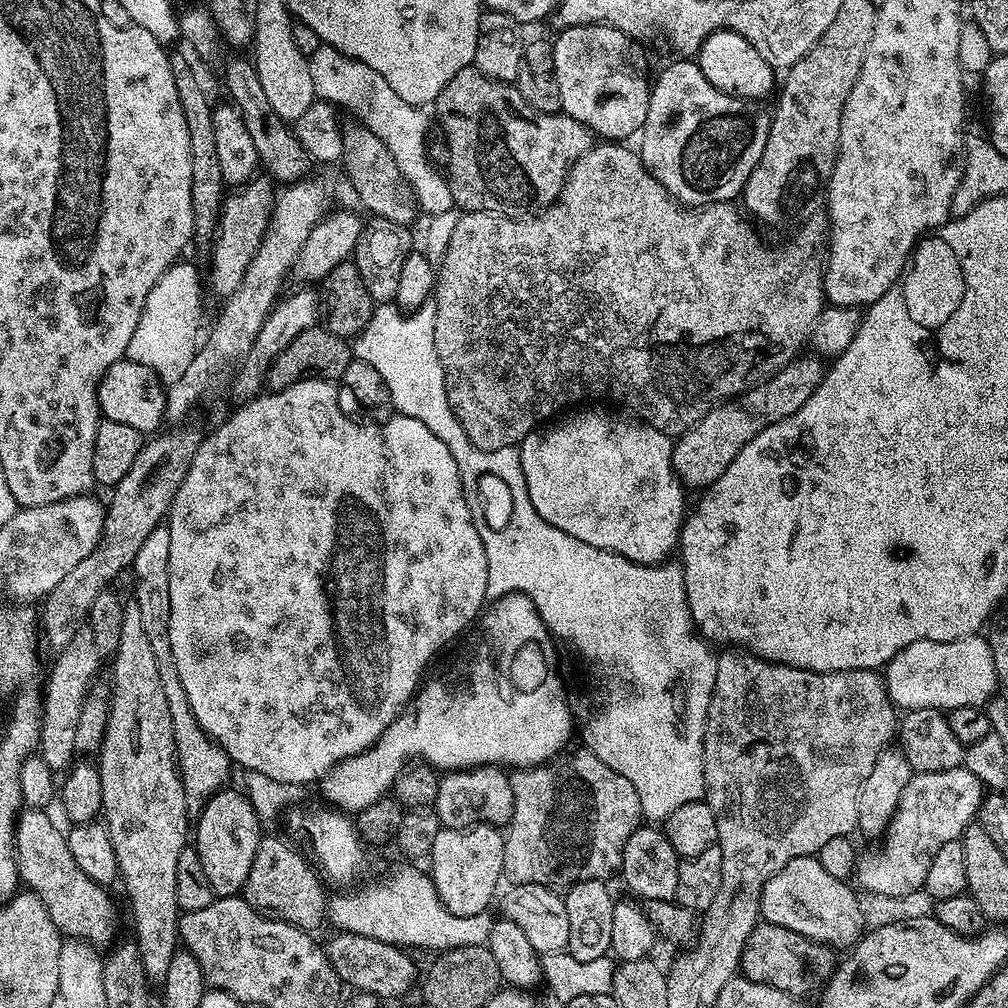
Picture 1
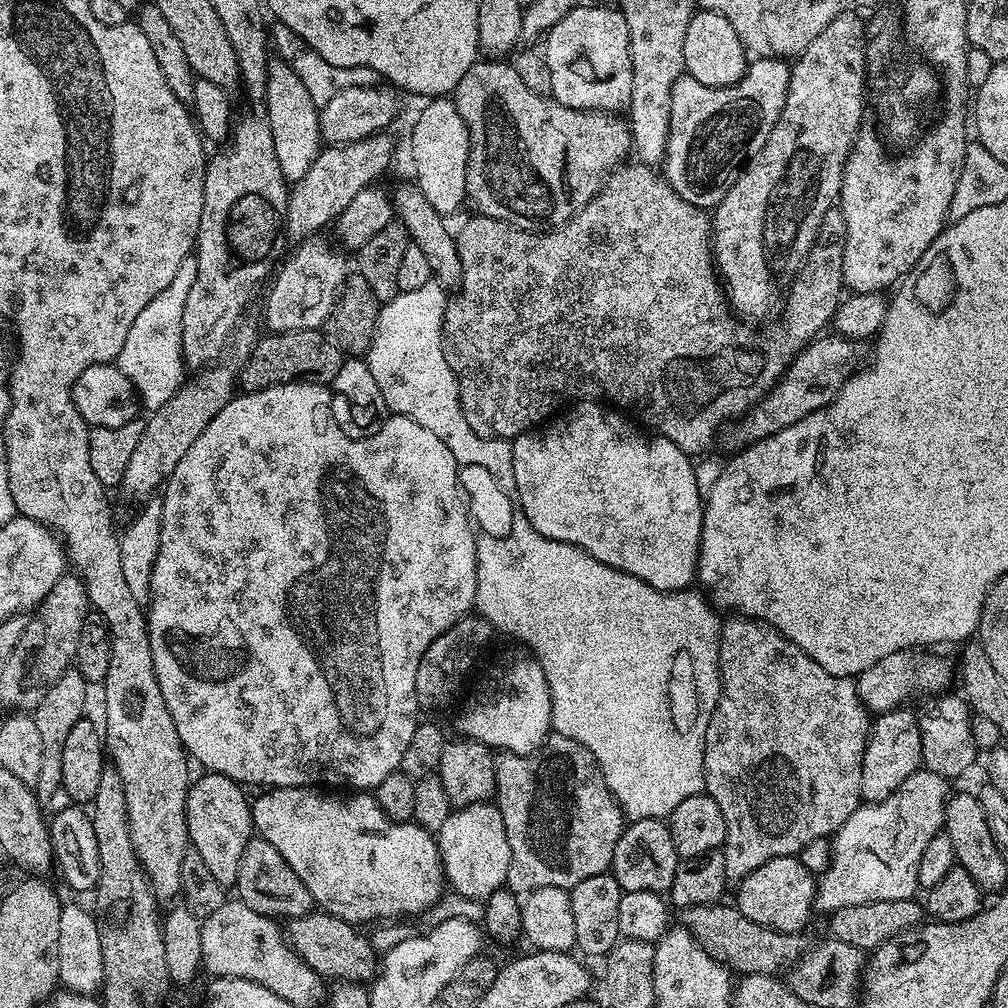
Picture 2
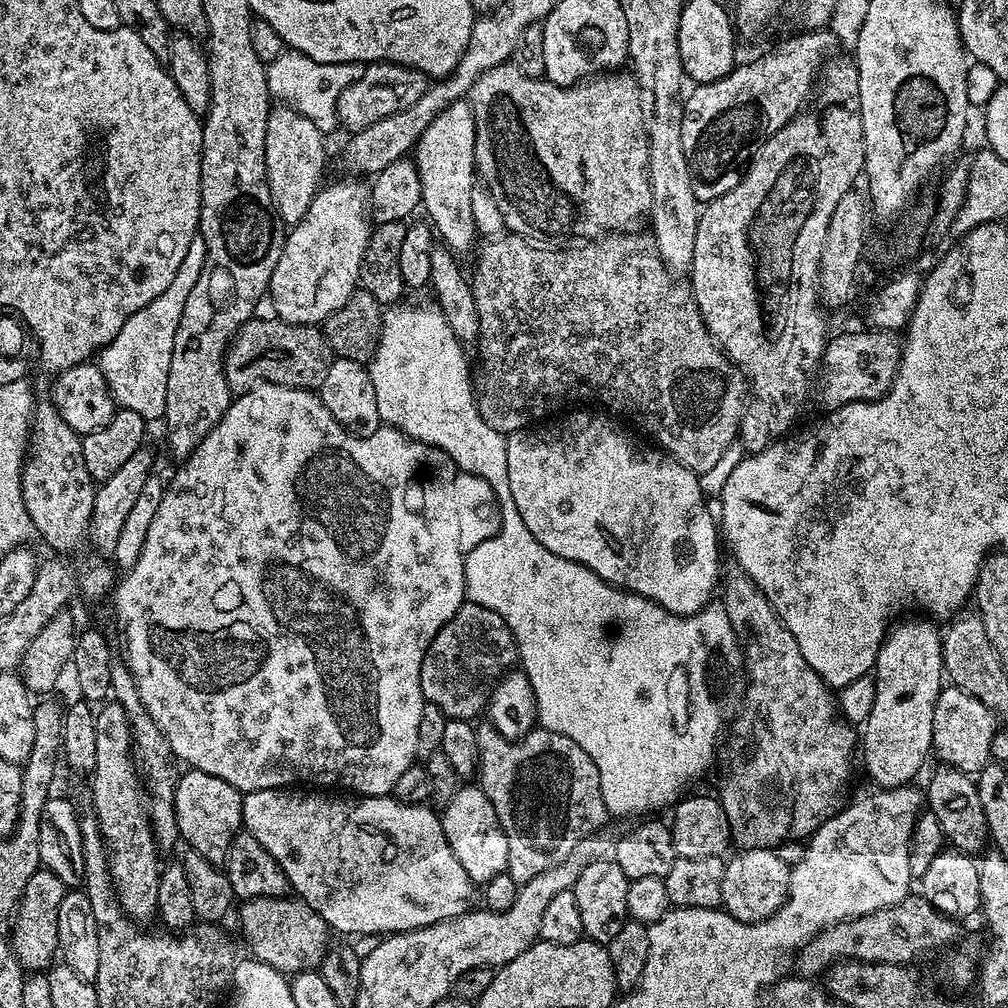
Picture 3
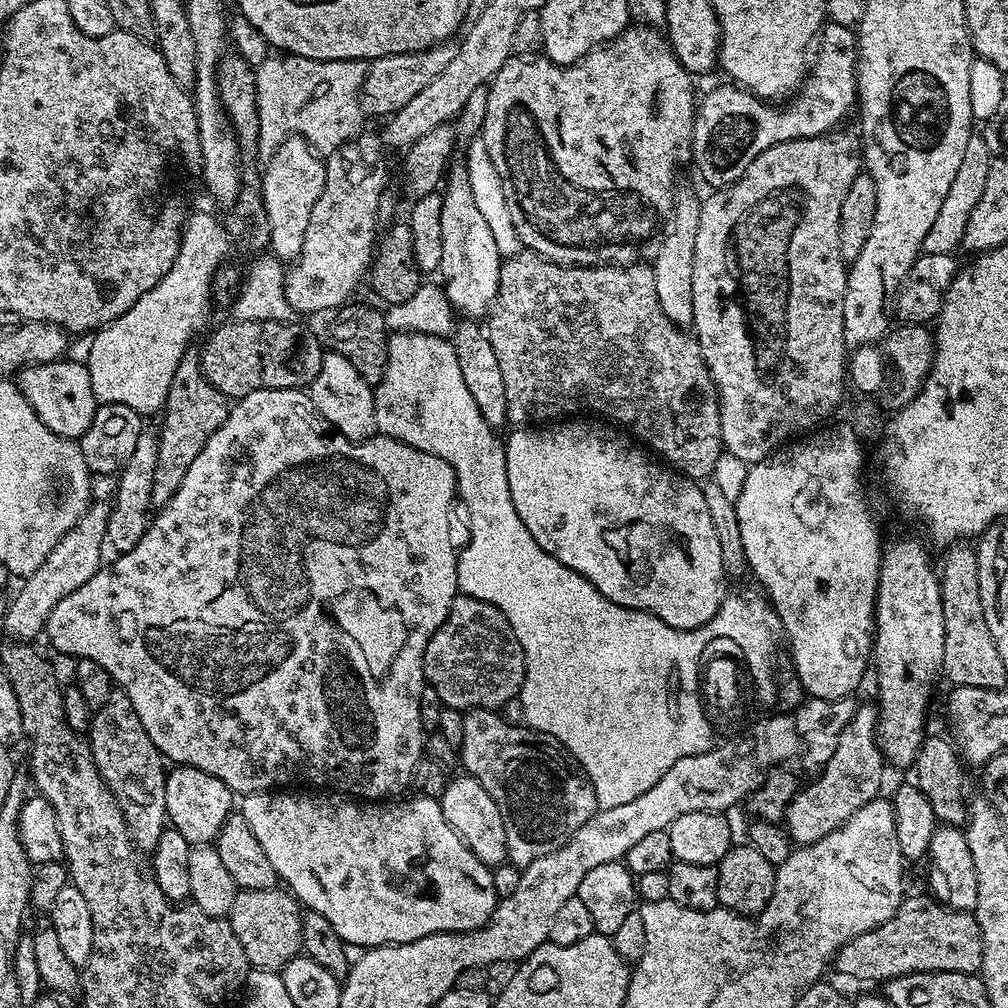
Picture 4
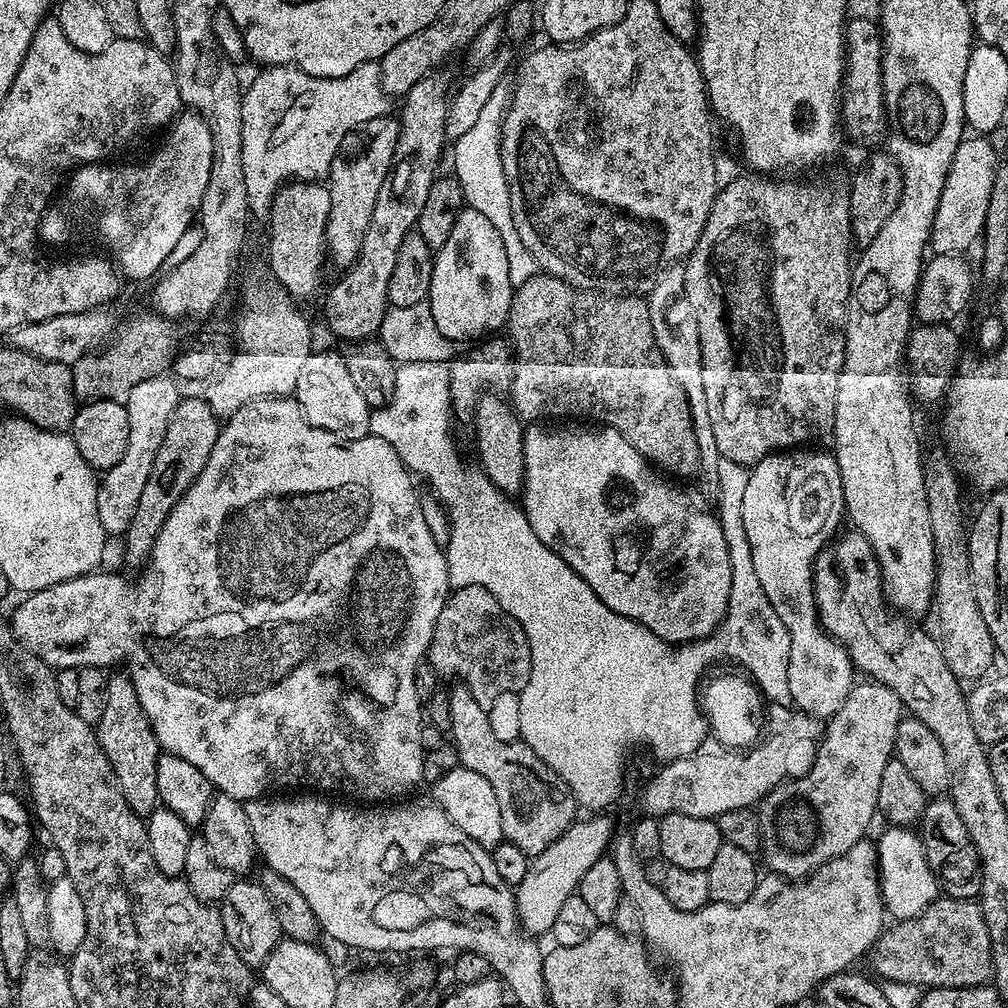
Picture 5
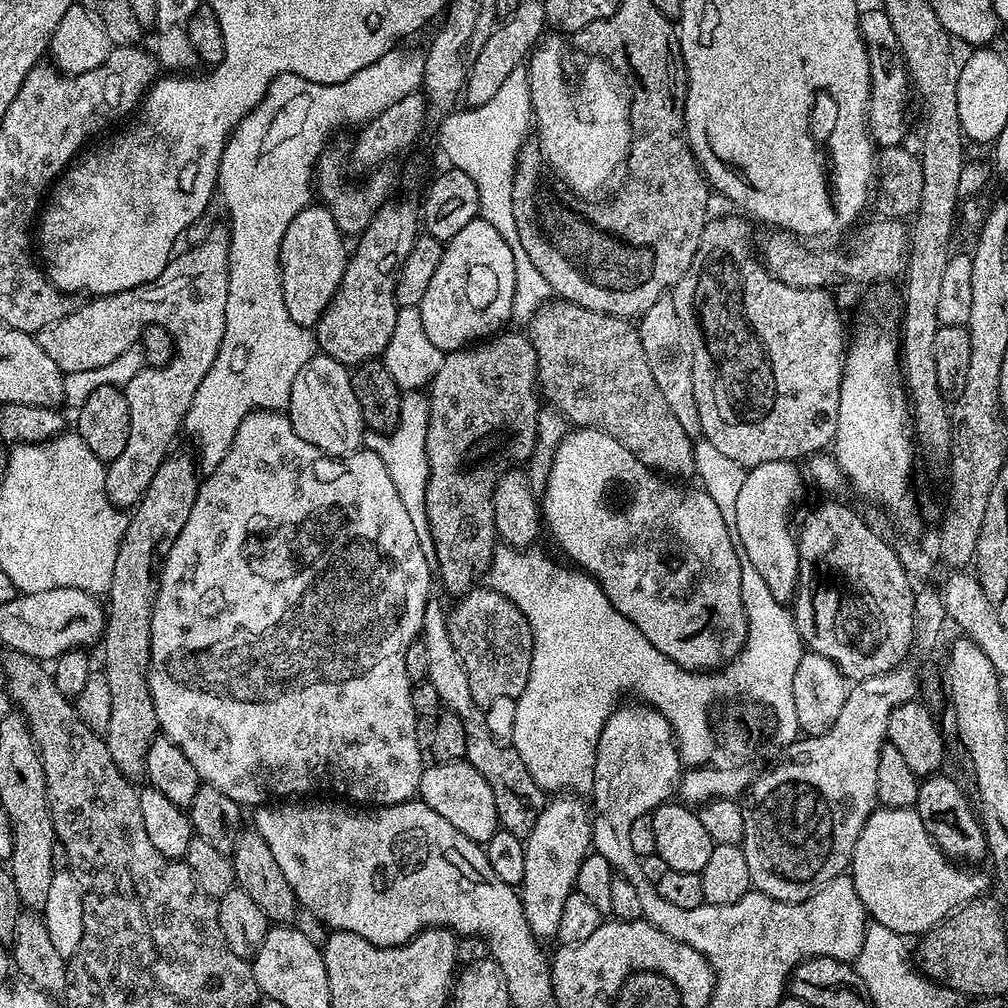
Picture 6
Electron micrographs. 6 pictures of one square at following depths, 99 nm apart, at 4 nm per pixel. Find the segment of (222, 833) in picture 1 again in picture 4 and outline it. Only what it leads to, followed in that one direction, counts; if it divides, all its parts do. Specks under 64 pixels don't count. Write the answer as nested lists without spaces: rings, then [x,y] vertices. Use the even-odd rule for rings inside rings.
[[[187,766],[173,767],[171,771],[165,775],[164,781],[166,782],[167,823],[171,825],[171,827],[176,828],[178,834],[182,834],[182,838],[186,838],[186,842],[193,846],[197,844],[212,844],[216,841],[218,834],[222,830],[222,826],[226,822],[226,818],[233,815],[234,812],[234,800],[232,804],[234,793],[232,789],[226,786],[226,782],[222,782],[202,770]]]

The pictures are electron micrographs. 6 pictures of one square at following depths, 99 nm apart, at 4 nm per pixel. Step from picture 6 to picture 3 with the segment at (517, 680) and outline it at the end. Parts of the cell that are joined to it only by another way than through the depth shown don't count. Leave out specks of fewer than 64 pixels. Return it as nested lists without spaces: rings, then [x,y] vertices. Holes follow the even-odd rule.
[[[465,602],[456,611],[454,618],[450,618],[450,622],[446,622],[442,630],[438,630],[438,634],[430,642],[422,658],[420,671],[422,694],[425,701],[438,706],[447,719],[475,721],[477,719],[475,716],[479,712],[481,715],[487,709],[493,688],[500,683],[502,677],[517,663],[517,660],[516,640],[512,637],[512,631],[506,626],[504,619],[486,606]]]

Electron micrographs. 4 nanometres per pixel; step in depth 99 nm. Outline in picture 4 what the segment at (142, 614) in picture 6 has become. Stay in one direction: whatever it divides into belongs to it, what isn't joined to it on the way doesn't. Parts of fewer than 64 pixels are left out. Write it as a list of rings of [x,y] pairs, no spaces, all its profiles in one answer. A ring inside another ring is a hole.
[[[199,351],[185,352],[182,362],[178,362],[178,370],[174,370],[174,382],[170,382],[168,401],[162,409],[164,421],[158,427],[158,462],[154,462],[154,483],[150,485],[153,509],[158,510],[174,498],[178,486],[182,486],[182,478],[186,478],[186,470],[190,470],[190,462],[198,458],[210,434],[222,426],[229,407],[226,397],[204,377]],[[113,690],[106,706],[95,709],[94,715],[91,717],[91,725],[86,732],[86,739],[94,762],[98,766],[98,774],[104,780],[105,786],[112,791],[113,798],[116,799],[122,810],[133,845],[141,853],[151,854],[154,846],[158,846],[158,838],[162,838],[168,818],[166,814],[166,782],[164,781],[166,761],[154,746],[154,742],[150,742],[150,734],[146,734],[146,726],[142,726],[142,718],[138,718],[138,710],[134,710],[126,693]]]

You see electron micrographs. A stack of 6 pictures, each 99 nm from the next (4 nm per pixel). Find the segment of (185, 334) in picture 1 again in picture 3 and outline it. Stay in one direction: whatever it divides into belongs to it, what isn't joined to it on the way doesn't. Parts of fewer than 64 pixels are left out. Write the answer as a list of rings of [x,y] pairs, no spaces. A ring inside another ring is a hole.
[[[202,239],[192,240],[186,258],[182,258],[182,266],[178,266],[178,274],[174,274],[174,282],[170,282],[154,302],[142,306],[138,314],[131,316],[126,326],[122,326],[116,337],[98,353],[98,367],[112,391],[113,400],[120,408],[142,414],[145,422],[159,421],[166,410],[166,378],[170,374],[174,338],[178,334],[186,300],[204,269],[207,253],[208,248]]]

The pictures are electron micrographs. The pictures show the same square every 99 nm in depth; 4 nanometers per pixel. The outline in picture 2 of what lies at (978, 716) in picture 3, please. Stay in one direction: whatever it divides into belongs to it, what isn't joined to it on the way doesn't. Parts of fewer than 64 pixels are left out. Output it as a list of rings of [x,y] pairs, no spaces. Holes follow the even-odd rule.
[[[936,694],[925,699],[921,708],[918,708],[916,721],[918,730],[922,734],[922,754],[920,755],[923,767],[927,771],[945,778],[960,776],[976,760],[978,749],[972,733],[973,713],[968,707],[963,695],[948,696]]]

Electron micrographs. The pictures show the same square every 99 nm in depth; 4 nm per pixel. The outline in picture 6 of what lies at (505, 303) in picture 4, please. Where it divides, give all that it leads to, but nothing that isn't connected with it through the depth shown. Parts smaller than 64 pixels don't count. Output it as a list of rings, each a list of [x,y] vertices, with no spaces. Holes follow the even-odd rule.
[[[553,299],[536,311],[526,335],[536,351],[536,378],[543,399],[557,408],[569,425],[593,428],[618,438],[630,454],[634,454],[648,468],[668,478],[692,476],[695,473],[694,440],[683,430],[681,423],[668,409],[646,362],[637,325],[622,316],[607,316],[572,304],[569,300]]]

